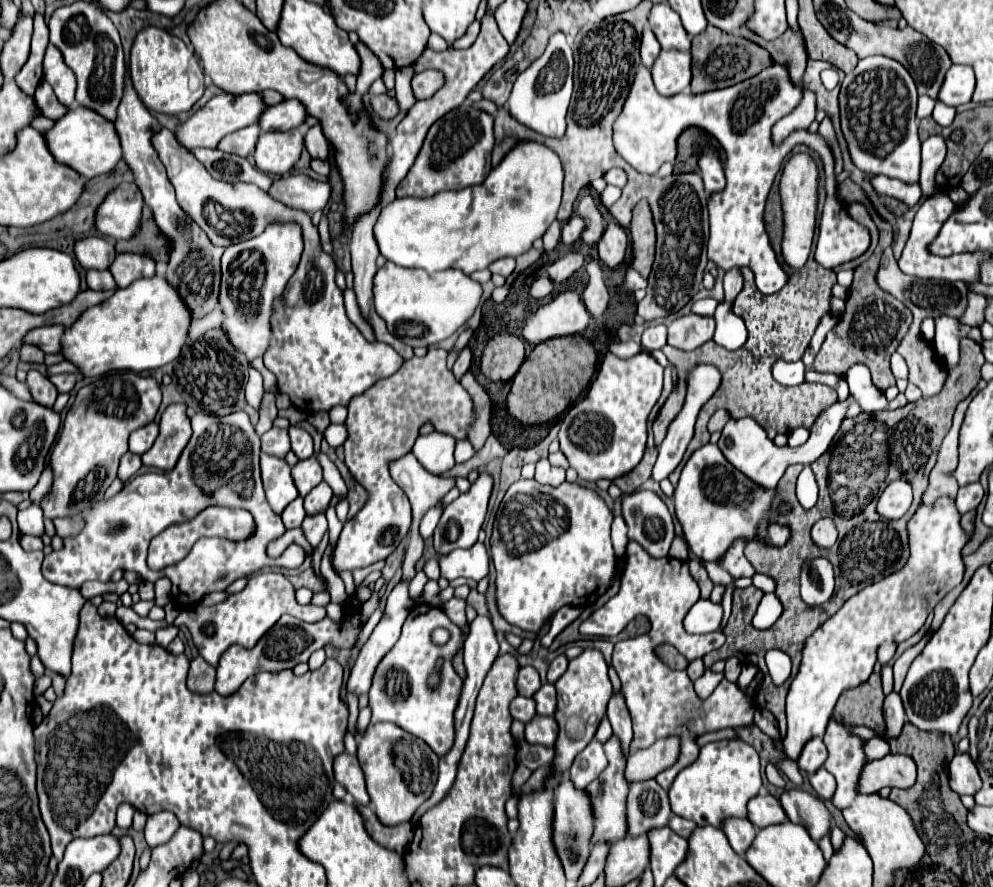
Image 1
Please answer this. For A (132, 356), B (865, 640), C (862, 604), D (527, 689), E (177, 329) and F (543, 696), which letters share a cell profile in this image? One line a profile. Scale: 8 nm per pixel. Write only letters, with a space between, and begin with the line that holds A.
A E
B C
D
F

